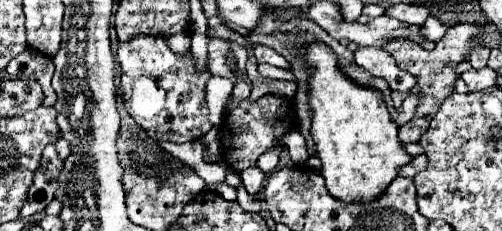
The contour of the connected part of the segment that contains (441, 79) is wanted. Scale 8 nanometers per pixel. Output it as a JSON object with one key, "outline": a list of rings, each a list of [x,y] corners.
{"outline":[[[470,23],[454,25],[454,27],[450,27],[448,33],[436,43],[436,49],[434,49],[434,51],[426,51],[426,49],[422,49],[418,43],[414,43],[414,41],[410,41],[410,39],[392,39],[392,41],[384,43],[382,49],[386,49],[386,51],[394,57],[396,65],[416,77],[414,89],[410,89],[408,93],[392,93],[394,107],[400,109],[400,107],[402,107],[402,101],[404,101],[408,95],[412,95],[412,93],[418,93],[418,95],[420,95],[420,103],[418,103],[418,107],[416,107],[414,117],[412,117],[406,125],[400,127],[400,141],[402,141],[402,143],[418,143],[420,137],[422,137],[422,133],[428,129],[430,119],[434,117],[434,113],[438,113],[442,101],[444,101],[448,95],[454,93],[454,81],[456,81],[454,68],[458,63],[466,59],[466,53],[468,53],[468,49],[470,49],[470,45],[472,45],[472,37],[476,37],[476,33],[478,33],[480,29],[482,29],[482,27],[470,25]]]}

